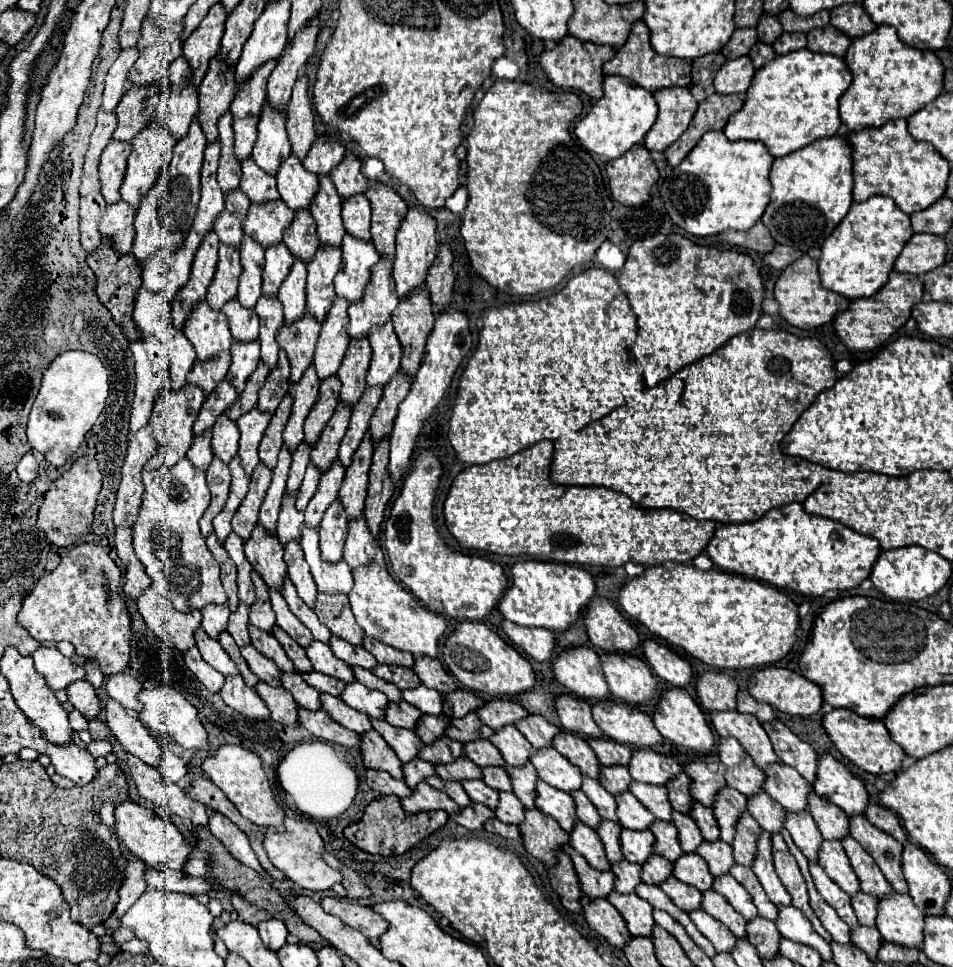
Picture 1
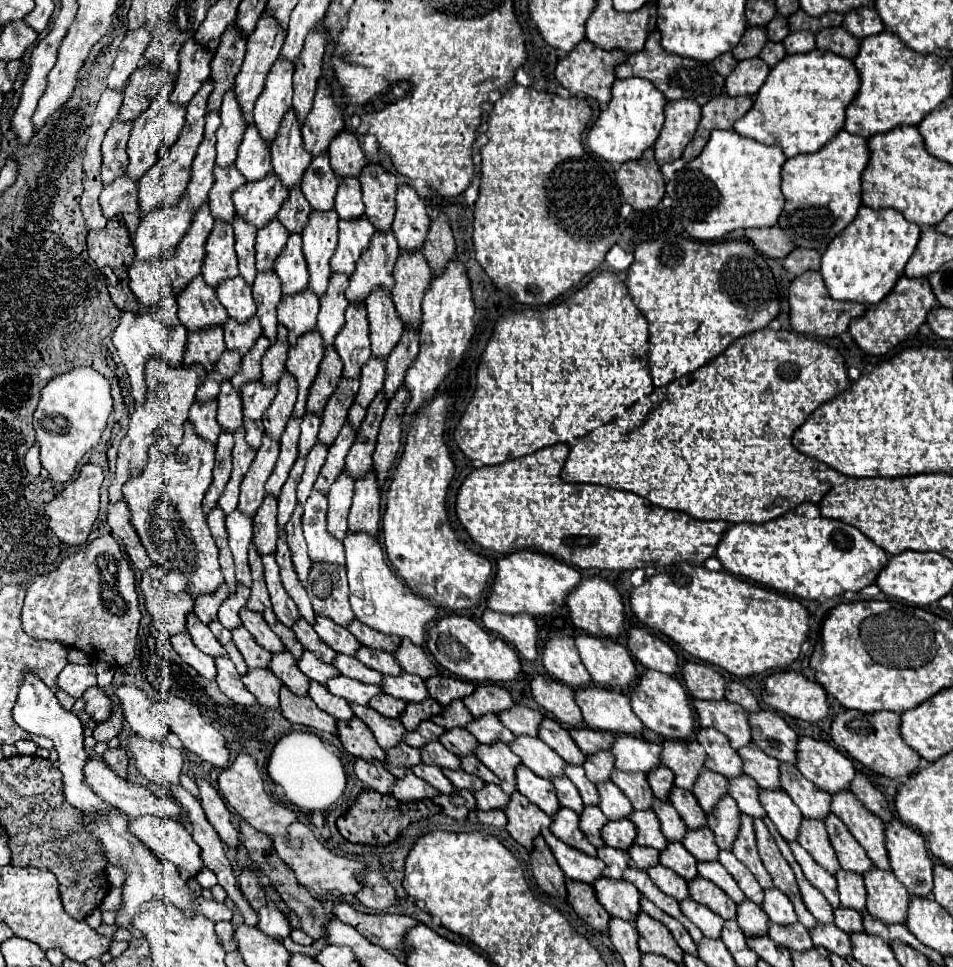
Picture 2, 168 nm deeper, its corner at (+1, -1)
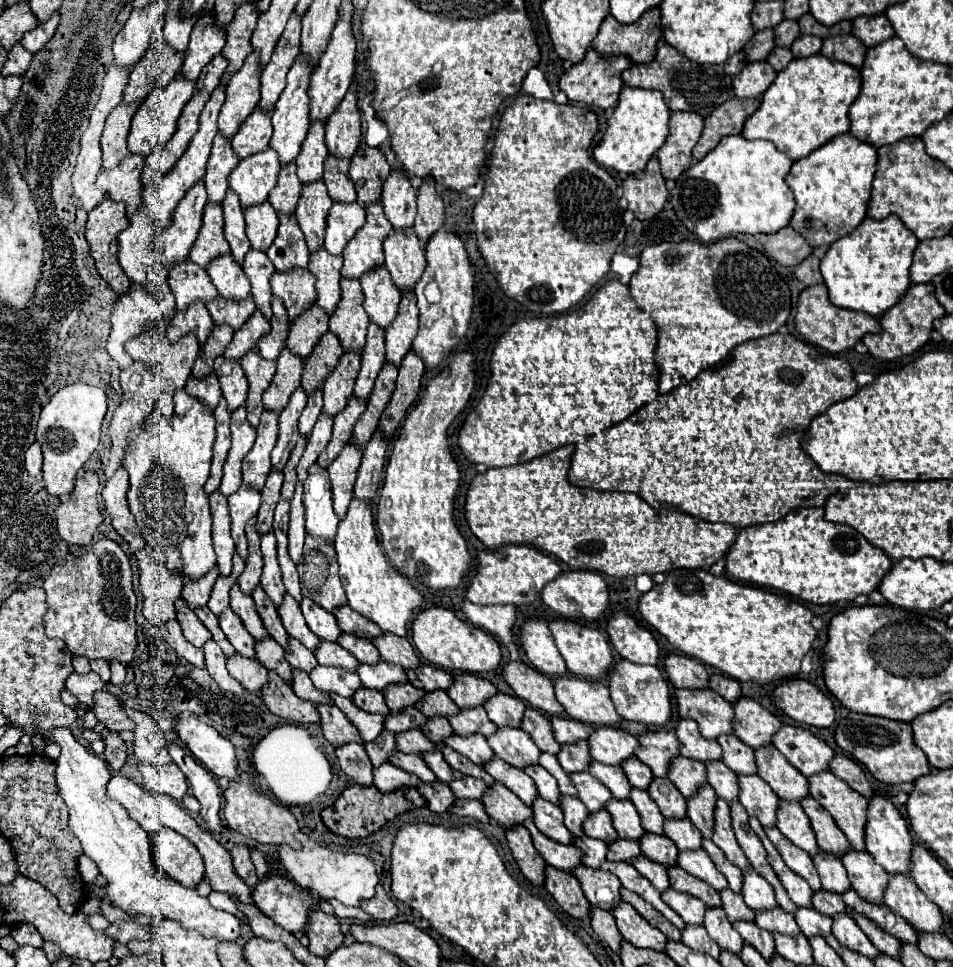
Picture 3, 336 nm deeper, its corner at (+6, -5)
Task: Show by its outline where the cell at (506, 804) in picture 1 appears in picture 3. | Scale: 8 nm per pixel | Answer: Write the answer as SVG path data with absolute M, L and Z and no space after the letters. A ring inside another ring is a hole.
M462 776L462 778L456 778L450 782L450 788L454 792L456 798L468 798L468 800L480 800L482 794L486 792L486 784L478 778L472 778L472 776Z

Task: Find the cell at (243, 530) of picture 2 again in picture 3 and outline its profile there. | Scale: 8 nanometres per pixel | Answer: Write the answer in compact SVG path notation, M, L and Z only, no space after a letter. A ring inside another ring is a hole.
M242 484L240 490L236 490L236 494L228 496L228 502L230 502L230 516L232 516L232 538L236 542L240 556L246 558L248 552L246 552L244 528L246 528L246 522L252 516L256 516L256 512L258 512L260 490L252 488L248 484Z

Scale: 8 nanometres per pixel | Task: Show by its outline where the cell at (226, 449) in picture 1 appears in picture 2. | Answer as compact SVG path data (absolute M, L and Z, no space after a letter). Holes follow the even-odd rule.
M229 380L221 384L221 392L217 396L217 422L225 432L235 432L243 426L241 394L231 386Z

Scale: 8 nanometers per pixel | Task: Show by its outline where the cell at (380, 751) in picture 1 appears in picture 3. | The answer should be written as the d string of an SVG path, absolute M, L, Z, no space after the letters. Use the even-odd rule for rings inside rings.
M316 706L316 710L320 712L320 726L322 726L324 738L330 744L334 746L342 746L348 742L364 744L358 730L348 722L342 710L338 710L336 706Z

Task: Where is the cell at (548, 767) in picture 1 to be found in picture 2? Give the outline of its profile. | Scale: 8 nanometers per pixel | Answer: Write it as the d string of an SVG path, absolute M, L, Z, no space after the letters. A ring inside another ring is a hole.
M517 736L515 742L509 744L509 748L537 776L547 778L547 780L557 778L557 776L565 776L567 762L555 750L549 750L549 746L545 746L545 742L541 742L539 738Z

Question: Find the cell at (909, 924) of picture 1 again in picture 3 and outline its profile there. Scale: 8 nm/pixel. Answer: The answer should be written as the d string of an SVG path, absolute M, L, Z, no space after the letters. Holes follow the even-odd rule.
M848 848L842 856L842 864L848 872L848 880L854 890L868 902L882 902L884 888L888 884L888 872L874 862L866 850Z

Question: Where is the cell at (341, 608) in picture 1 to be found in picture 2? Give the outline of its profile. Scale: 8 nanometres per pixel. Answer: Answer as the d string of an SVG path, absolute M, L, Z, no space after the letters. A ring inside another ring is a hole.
M313 564L307 594L317 616L327 616L345 628L355 620L355 614L349 606L347 576L343 566Z

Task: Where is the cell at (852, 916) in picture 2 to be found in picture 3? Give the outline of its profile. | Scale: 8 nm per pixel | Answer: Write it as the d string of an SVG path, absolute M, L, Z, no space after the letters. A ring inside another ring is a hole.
M818 890L818 892L814 892L814 896L812 896L812 906L818 910L818 912L822 912L822 914L826 914L826 916L832 916L832 914L838 914L838 912L846 912L846 906L844 906L844 900L842 900L842 896L838 894L828 894L826 890Z

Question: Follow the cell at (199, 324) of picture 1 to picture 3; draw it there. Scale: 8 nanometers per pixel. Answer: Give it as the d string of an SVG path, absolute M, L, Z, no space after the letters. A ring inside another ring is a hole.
M190 258L188 262L180 262L180 266L172 266L170 290L176 296L178 310L186 310L190 302L196 302L196 300L210 302L218 296L218 290L216 286L212 286L208 272L196 266Z

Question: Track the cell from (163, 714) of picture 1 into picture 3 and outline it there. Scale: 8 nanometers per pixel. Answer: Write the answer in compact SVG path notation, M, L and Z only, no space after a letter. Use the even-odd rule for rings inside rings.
M196 718L176 720L176 728L180 740L196 756L196 760L208 768L208 772L212 772L216 778L238 778L238 760L230 740Z

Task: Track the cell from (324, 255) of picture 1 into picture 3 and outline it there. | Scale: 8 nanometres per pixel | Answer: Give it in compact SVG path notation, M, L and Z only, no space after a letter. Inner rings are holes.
M310 182L302 186L300 202L296 206L298 224L306 236L308 250L318 250L324 244L324 230L326 230L326 216L332 208L332 198L324 182Z

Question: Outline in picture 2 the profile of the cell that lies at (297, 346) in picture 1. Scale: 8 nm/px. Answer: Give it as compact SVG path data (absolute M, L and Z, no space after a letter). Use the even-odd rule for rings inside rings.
M307 288L297 296L281 298L277 306L277 320L289 330L289 346L293 346L303 334L315 328L319 314L319 298Z

